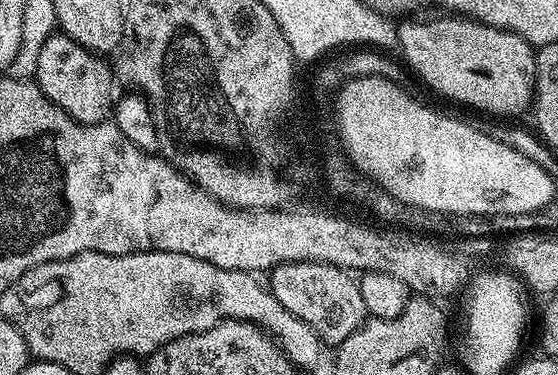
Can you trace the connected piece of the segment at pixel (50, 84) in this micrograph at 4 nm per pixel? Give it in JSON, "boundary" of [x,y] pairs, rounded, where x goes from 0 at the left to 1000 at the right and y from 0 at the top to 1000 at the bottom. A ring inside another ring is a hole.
{"boundary":[[[111,83],[91,91],[66,147],[61,219],[109,296],[147,333],[177,333],[201,309],[210,277],[210,208],[201,176],[176,141],[161,141]]]}

